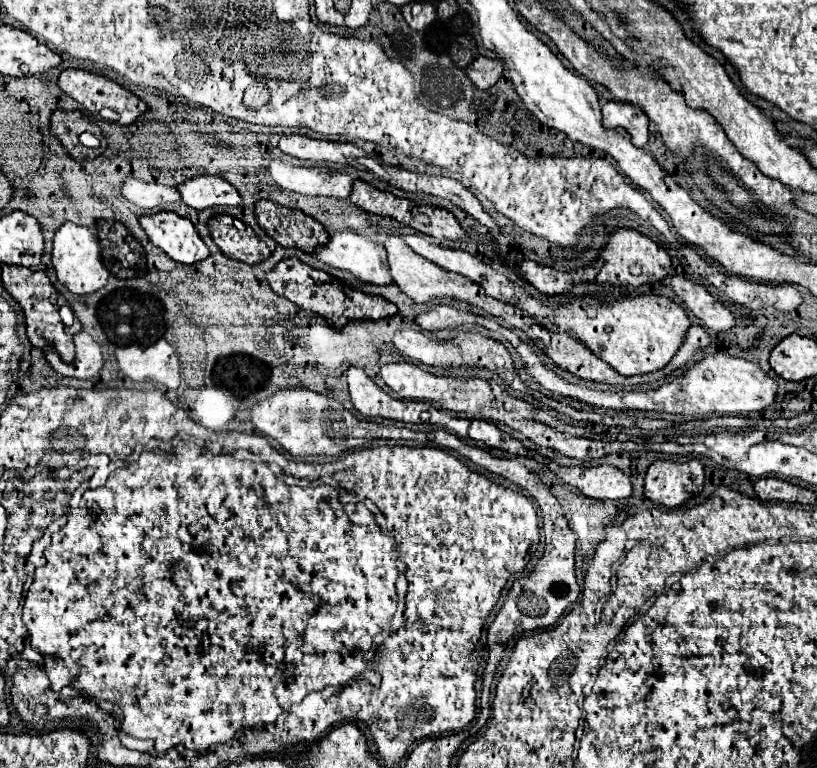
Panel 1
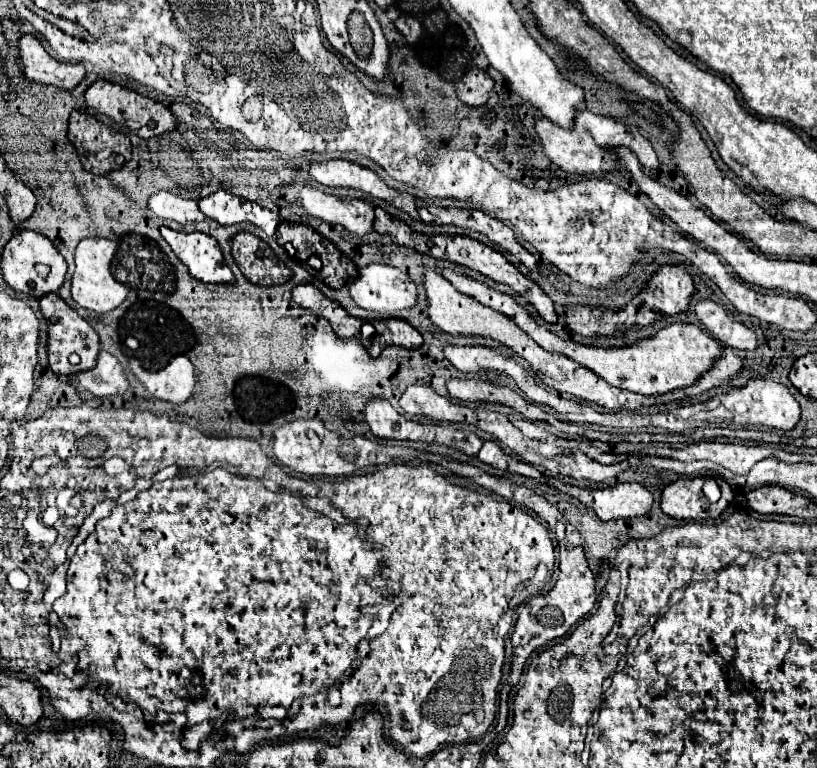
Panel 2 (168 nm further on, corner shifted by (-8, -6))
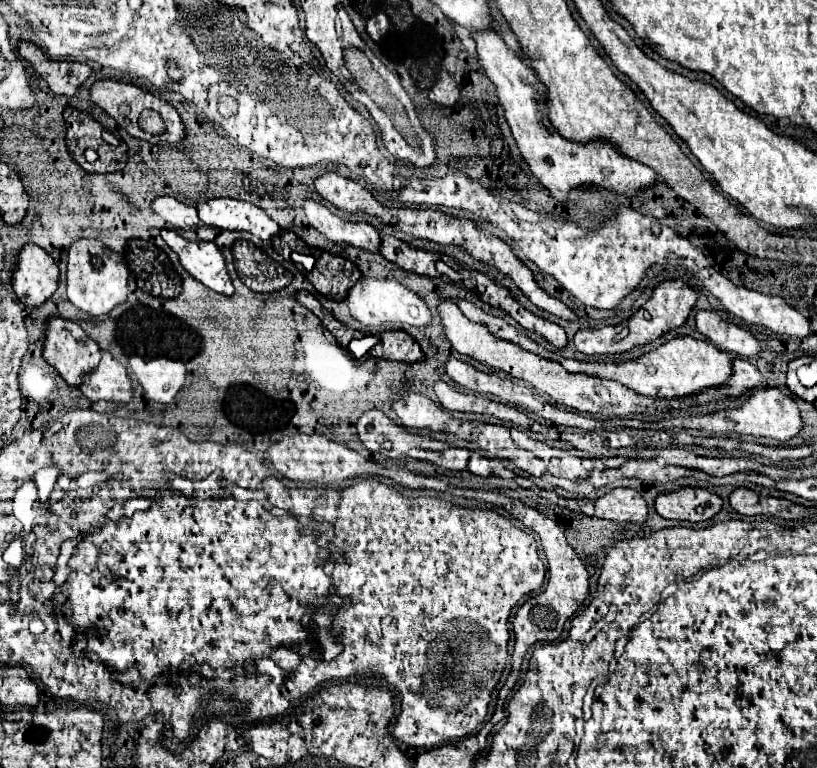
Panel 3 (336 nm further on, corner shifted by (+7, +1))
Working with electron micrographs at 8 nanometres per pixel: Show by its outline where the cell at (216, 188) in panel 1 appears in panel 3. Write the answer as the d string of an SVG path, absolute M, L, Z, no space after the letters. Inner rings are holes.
M215 198L197 204L199 218L203 224L221 230L243 230L257 236L263 242L273 240L281 234L279 224L275 224L261 208L251 202L241 202L233 198Z

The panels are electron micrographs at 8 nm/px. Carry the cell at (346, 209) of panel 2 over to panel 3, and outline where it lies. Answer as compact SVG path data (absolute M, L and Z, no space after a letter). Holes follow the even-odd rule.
M307 200L303 204L303 212L307 216L309 226L319 230L327 240L339 246L355 246L367 252L379 252L381 236L379 232L369 224L349 224L343 222L339 216L331 214L329 208L325 208L317 200Z

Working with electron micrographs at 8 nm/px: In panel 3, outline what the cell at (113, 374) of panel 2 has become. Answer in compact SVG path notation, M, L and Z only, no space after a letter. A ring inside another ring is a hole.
M103 352L103 358L97 370L87 376L87 382L81 386L81 392L91 400L107 400L117 404L129 404L133 400L133 384L127 376L123 364L119 364L109 352Z

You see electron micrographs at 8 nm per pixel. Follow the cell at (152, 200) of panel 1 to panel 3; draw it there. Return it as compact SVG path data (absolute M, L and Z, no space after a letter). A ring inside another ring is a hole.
M159 196L159 198L155 198L153 210L161 218L171 222L175 228L181 228L181 230L191 230L191 228L195 228L199 224L197 208L189 206L189 204L183 204L181 200L177 200L173 196Z

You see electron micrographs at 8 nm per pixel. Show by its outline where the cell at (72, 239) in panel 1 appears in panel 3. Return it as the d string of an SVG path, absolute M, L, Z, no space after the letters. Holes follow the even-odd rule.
M83 238L69 248L67 296L83 312L91 316L103 316L103 314L109 314L121 302L125 302L129 296L127 278L129 278L129 268L121 260L121 256L109 250L107 246L103 246L99 240Z

